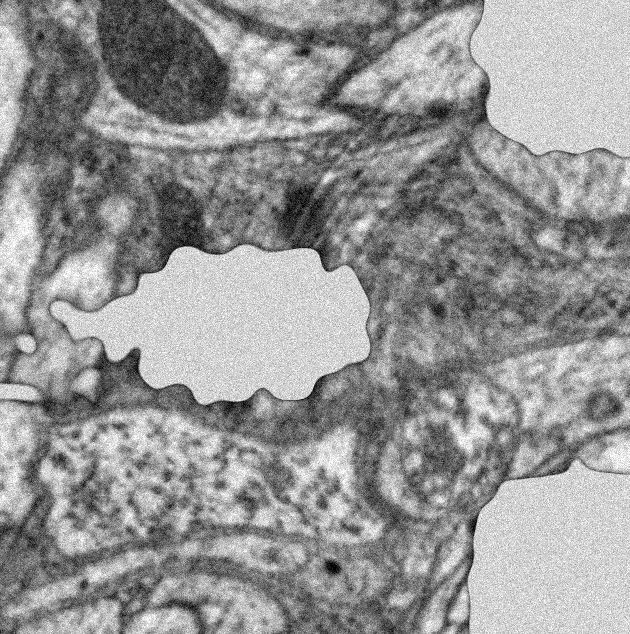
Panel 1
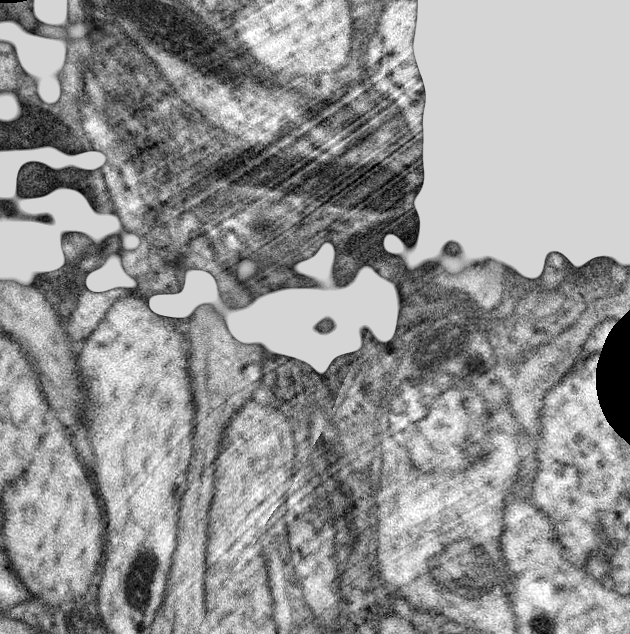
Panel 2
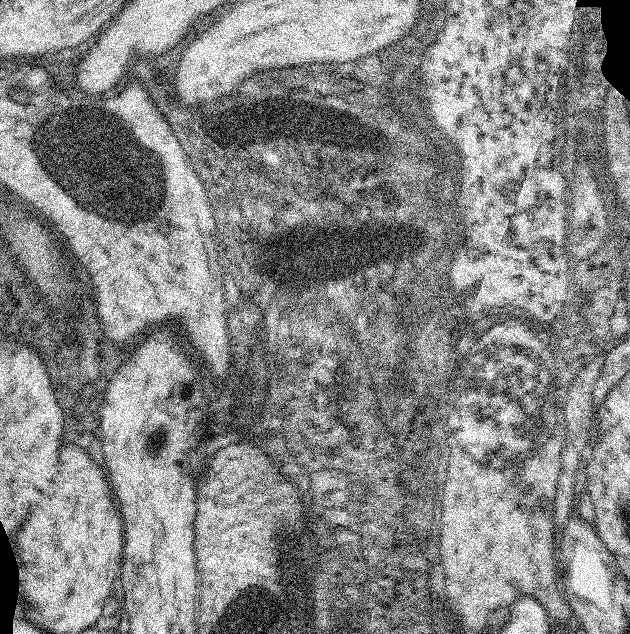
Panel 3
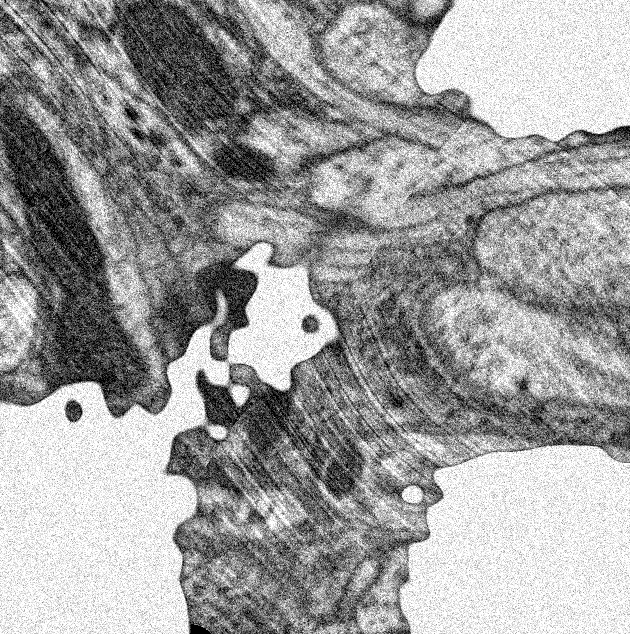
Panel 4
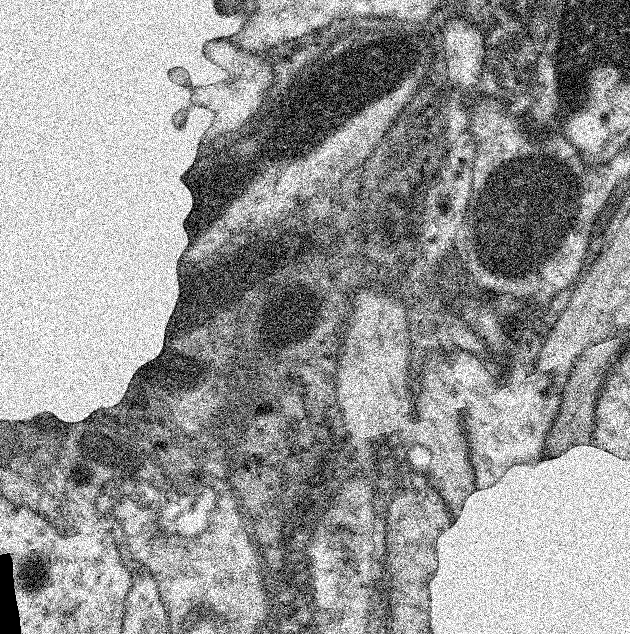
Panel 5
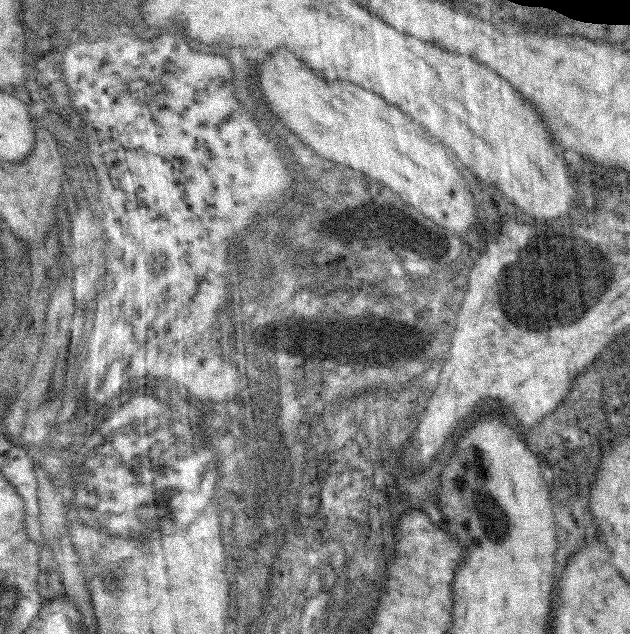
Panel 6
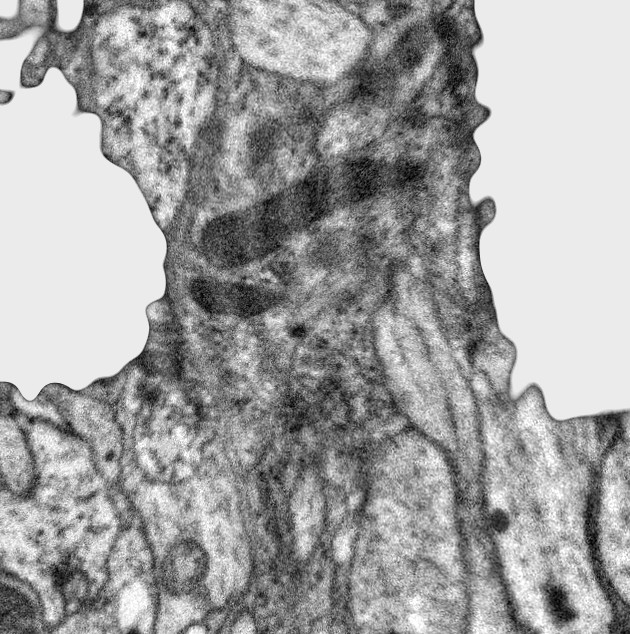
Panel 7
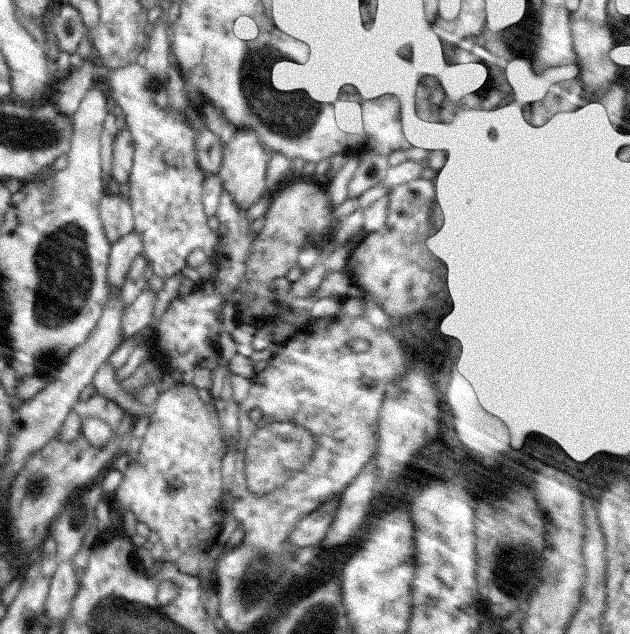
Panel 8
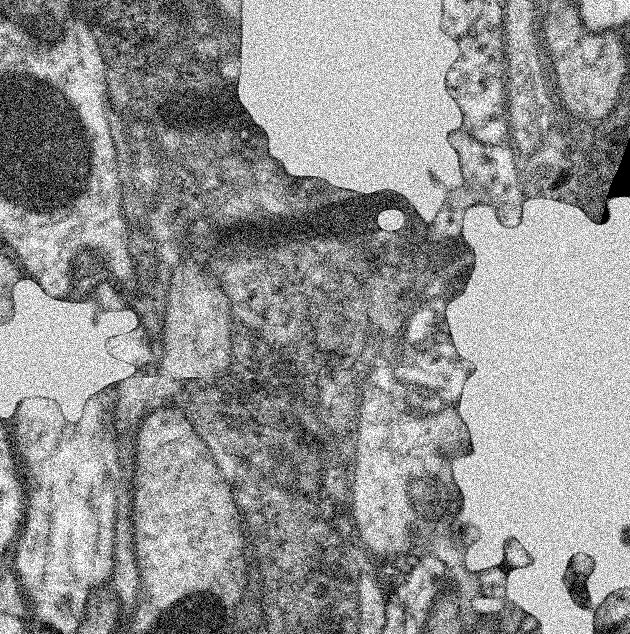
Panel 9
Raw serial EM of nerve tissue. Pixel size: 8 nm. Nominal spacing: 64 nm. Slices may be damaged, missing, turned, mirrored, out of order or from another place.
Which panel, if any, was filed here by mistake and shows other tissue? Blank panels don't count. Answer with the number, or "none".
8

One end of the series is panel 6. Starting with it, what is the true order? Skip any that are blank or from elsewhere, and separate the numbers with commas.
6, 3, 1, 9, 7, 2, 5, 4

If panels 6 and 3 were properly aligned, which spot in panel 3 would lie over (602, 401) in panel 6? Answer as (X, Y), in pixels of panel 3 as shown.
(47, 313)

